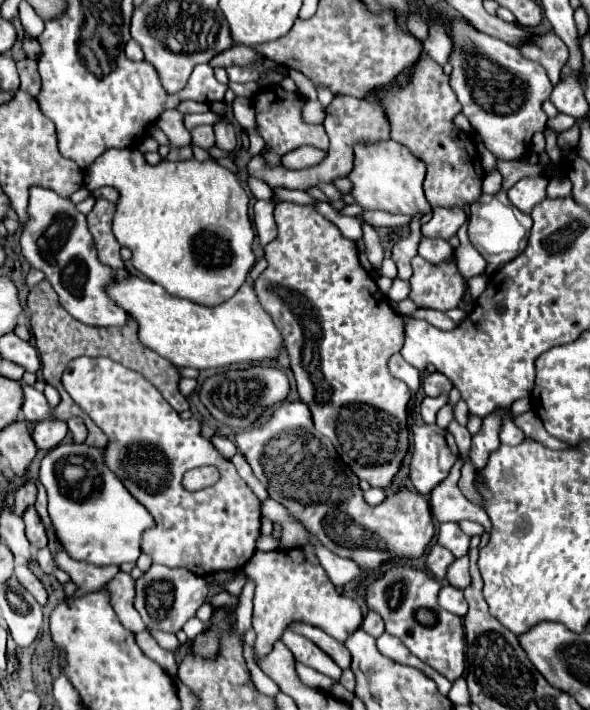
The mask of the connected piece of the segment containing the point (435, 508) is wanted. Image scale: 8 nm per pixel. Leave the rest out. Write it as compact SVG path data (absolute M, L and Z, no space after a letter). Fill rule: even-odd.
M458 458L448 478L440 482L430 492L430 508L438 522L458 522L458 520L474 520L490 532L490 518L478 504L470 502L458 488L458 480L461 476L463 462Z

